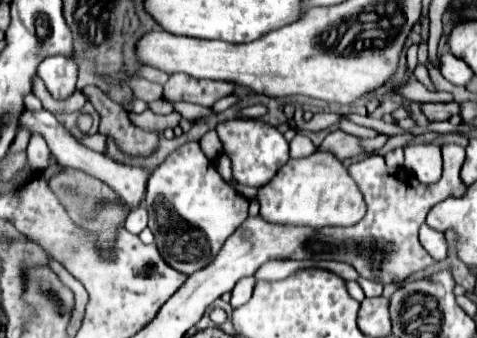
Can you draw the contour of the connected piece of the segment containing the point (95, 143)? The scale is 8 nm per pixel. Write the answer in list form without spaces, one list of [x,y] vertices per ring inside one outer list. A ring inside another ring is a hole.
[[[96,133],[96,135],[86,135],[82,137],[82,143],[86,143],[88,147],[96,149],[96,151],[106,151],[106,137],[102,133]]]

